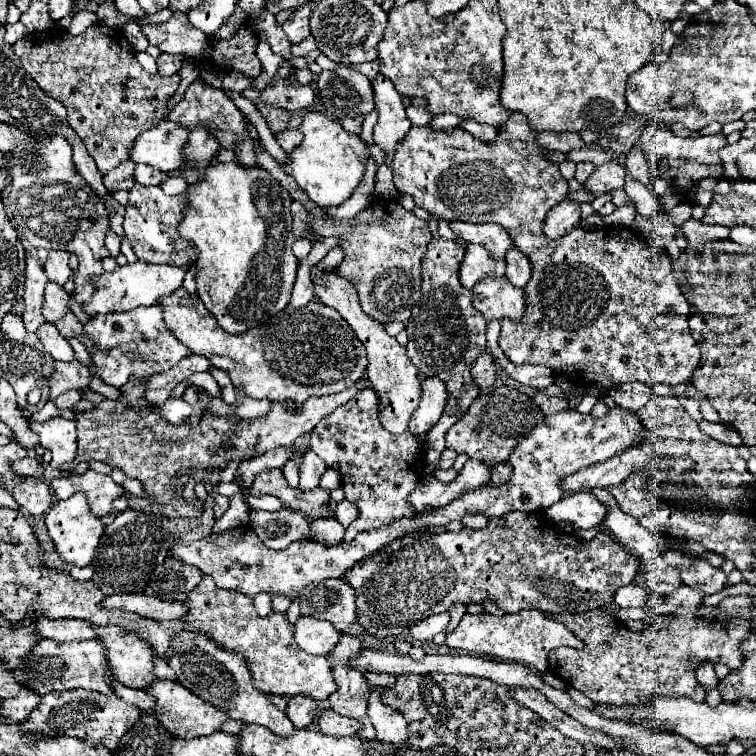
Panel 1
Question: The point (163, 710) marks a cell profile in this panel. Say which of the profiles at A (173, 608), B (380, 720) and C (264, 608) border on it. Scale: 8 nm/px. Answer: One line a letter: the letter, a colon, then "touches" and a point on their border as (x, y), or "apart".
A: apart
B: apart
C: apart

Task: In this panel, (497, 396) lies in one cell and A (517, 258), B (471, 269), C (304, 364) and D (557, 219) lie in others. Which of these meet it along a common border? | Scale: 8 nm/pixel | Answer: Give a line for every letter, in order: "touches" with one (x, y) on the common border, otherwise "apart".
A: apart
B: apart
C: apart
D: apart

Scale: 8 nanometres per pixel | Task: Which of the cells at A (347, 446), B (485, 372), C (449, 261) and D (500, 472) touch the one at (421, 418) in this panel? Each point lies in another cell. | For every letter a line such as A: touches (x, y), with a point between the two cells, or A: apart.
A: touches (415, 433)
B: apart
C: touches (441, 380)
D: apart

